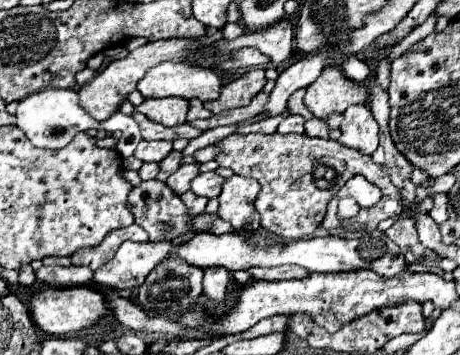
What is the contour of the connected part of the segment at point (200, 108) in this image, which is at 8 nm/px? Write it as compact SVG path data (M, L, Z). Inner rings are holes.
M192 99L190 101L190 111L188 111L188 121L208 119L208 117L212 117L212 113L208 113L208 109L204 107L204 103L200 99Z

